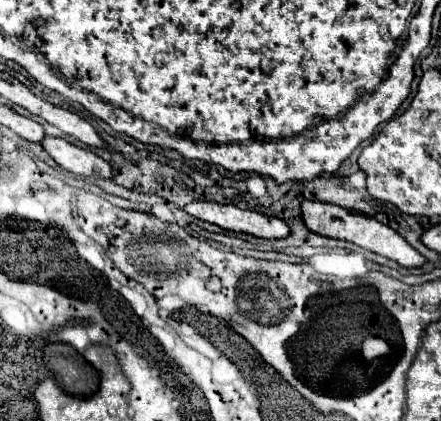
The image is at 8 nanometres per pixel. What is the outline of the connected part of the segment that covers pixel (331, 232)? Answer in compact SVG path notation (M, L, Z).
M303 200L301 202L301 218L305 222L305 226L321 236L327 238L337 238L337 240L347 240L353 242L365 250L371 250L375 254L381 254L385 258L395 260L399 266L403 268L419 268L425 264L425 258L419 256L419 252L415 248L411 248L407 244L407 240L403 240L403 236L399 236L393 228L377 222L375 218L369 218L365 214L359 212L351 212L347 208L335 206L335 204L325 204L325 202L311 202L311 200Z

